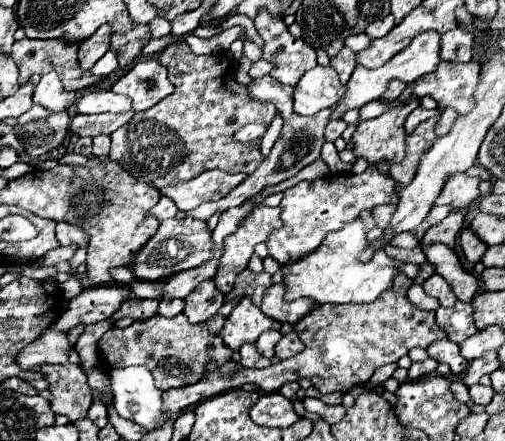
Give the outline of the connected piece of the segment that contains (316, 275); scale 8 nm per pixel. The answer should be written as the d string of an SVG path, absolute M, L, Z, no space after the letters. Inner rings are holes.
M361 218L331 232L315 252L297 260L297 264L283 266L287 300L297 300L301 296L315 300L317 304L365 304L377 300L383 290L391 288L393 278L399 274L399 266L405 262L387 256L383 248L377 250L369 262L361 262L359 256L367 246L371 244L367 242L367 228Z

